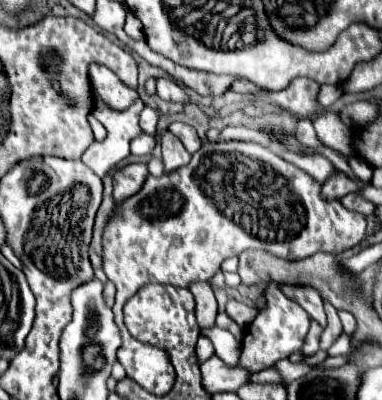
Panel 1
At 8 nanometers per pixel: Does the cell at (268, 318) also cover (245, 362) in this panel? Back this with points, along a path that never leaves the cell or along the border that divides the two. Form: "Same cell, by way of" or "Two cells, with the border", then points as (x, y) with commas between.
Same cell, by way of (259, 339)

